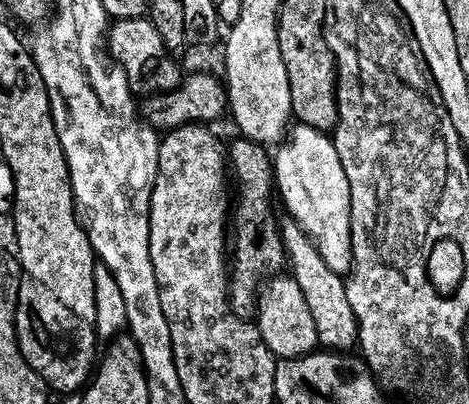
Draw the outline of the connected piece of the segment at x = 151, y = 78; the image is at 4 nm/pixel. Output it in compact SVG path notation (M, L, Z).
M150 18L114 20L107 28L105 46L108 55L117 65L121 65L131 86L131 93L136 97L148 97L172 91L181 82L180 64L173 52L165 49L165 41L161 41Z

